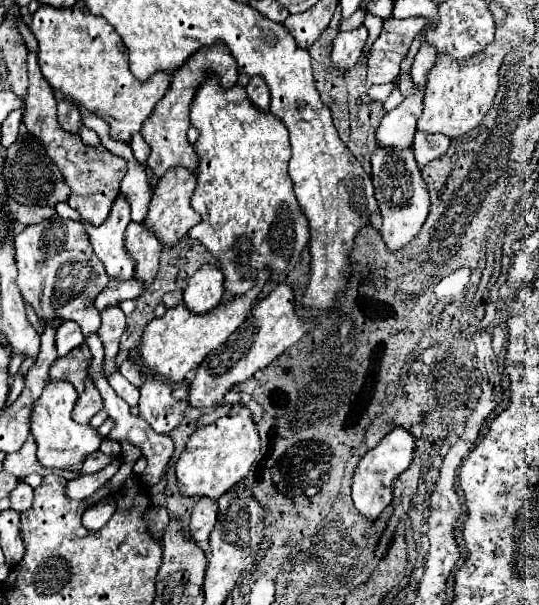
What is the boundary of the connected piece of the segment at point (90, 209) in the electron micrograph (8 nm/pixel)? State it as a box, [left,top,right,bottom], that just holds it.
[23,54,127,226]

